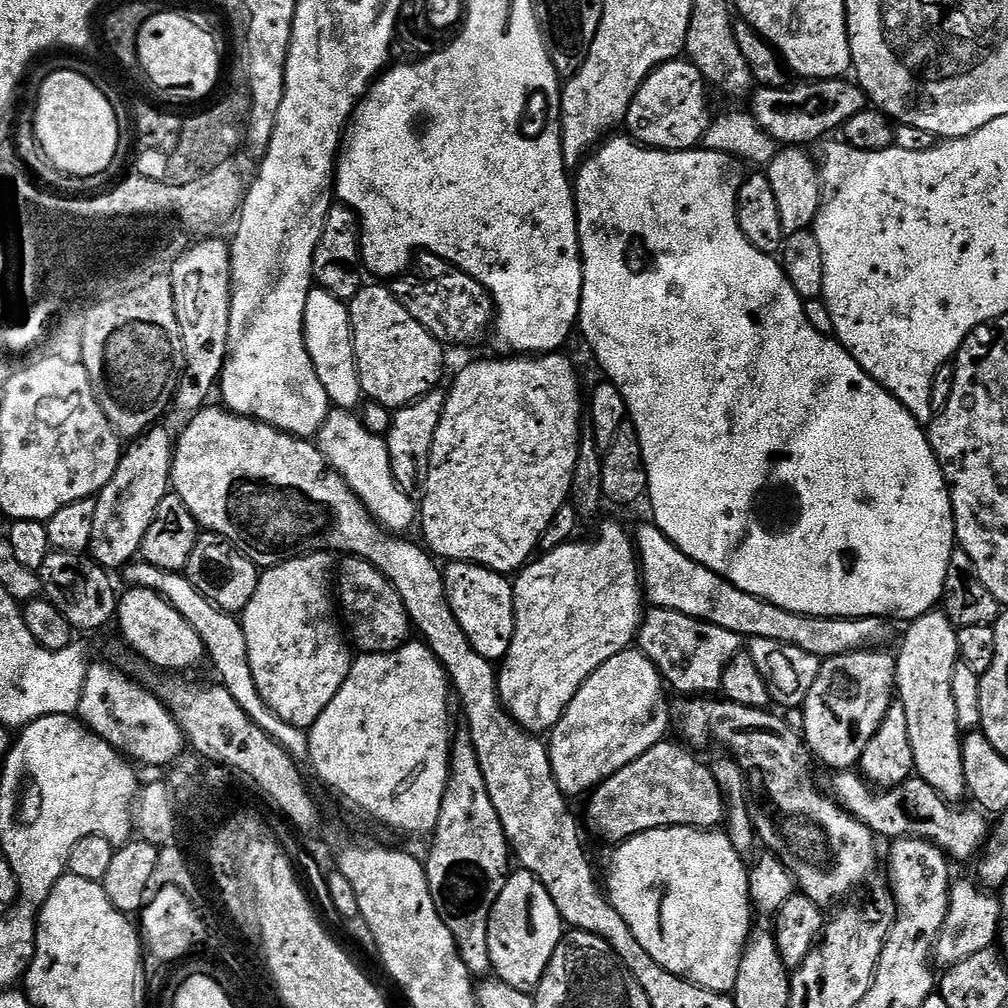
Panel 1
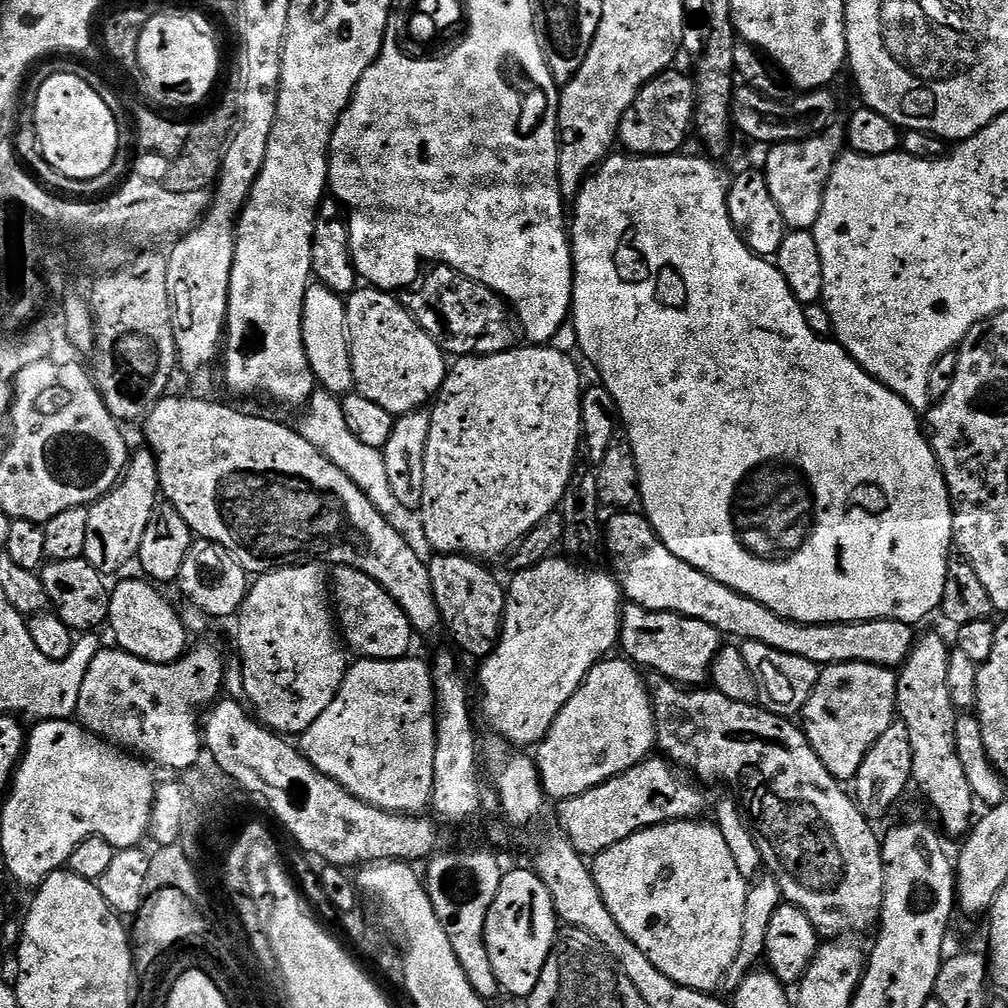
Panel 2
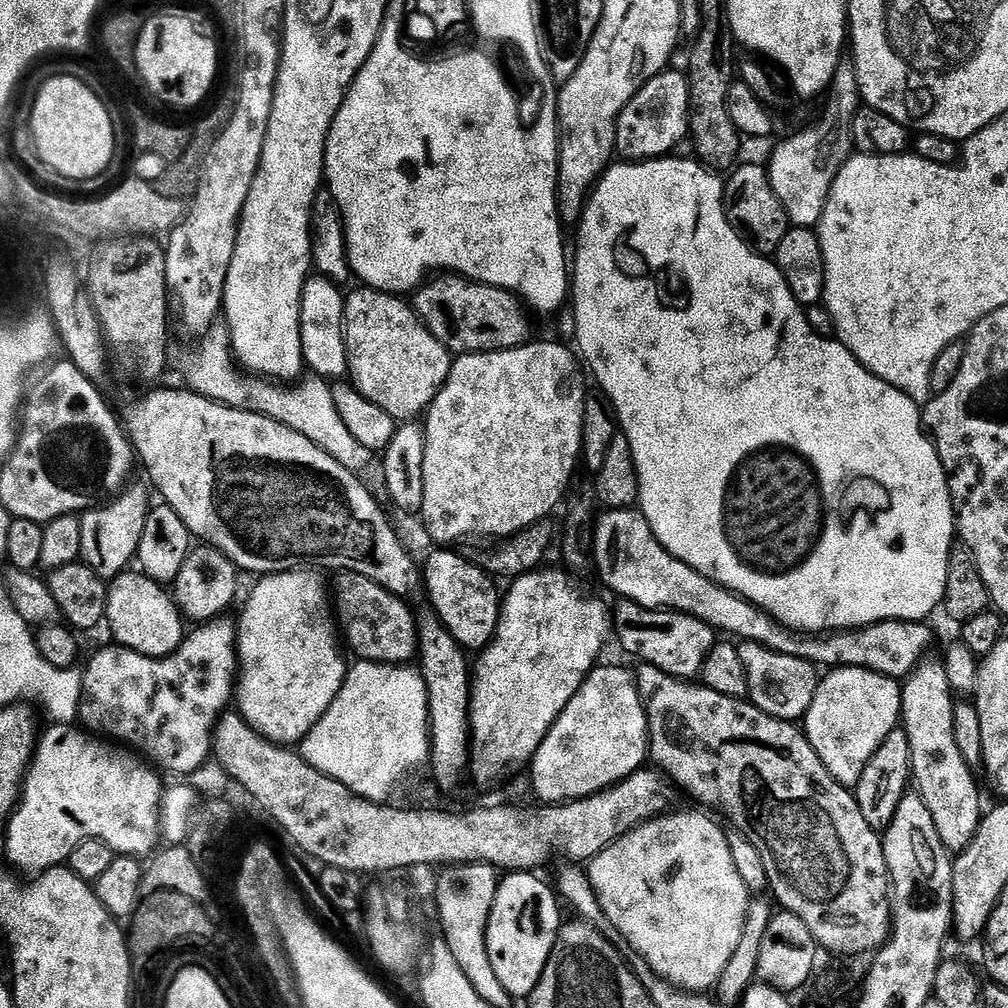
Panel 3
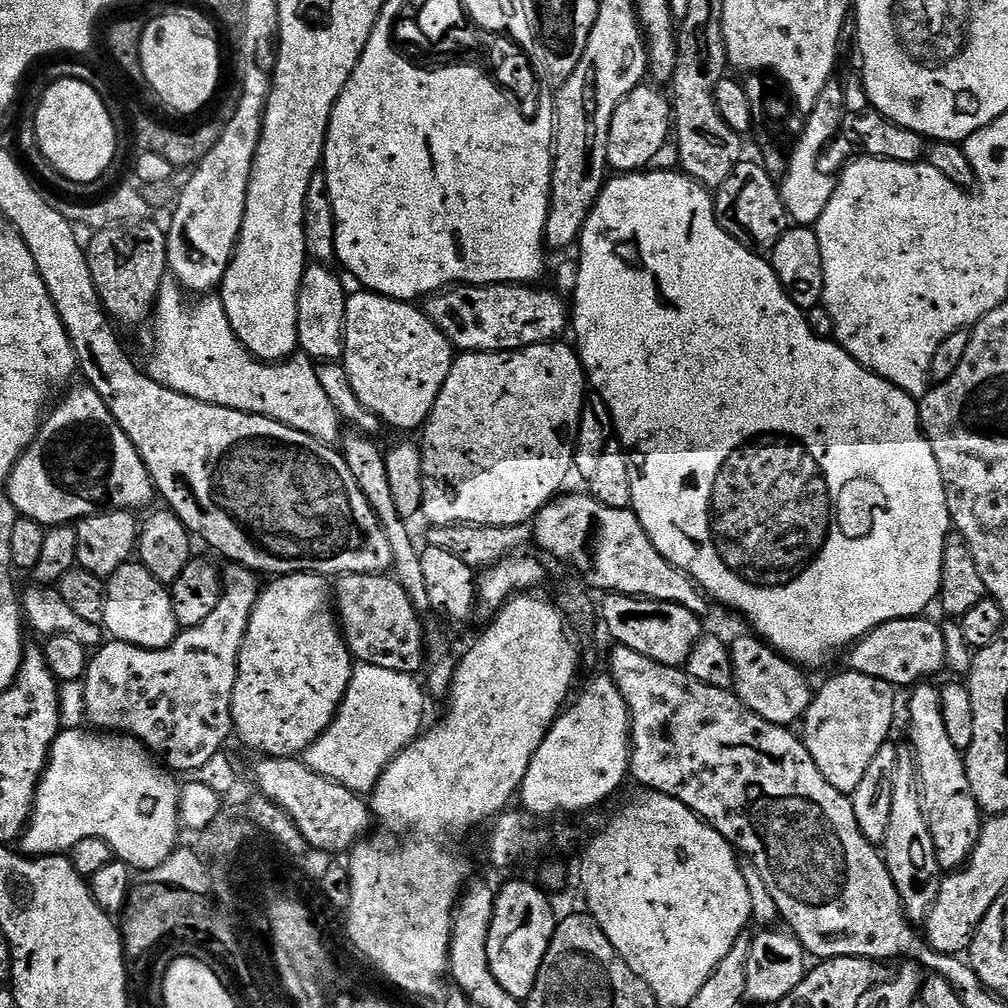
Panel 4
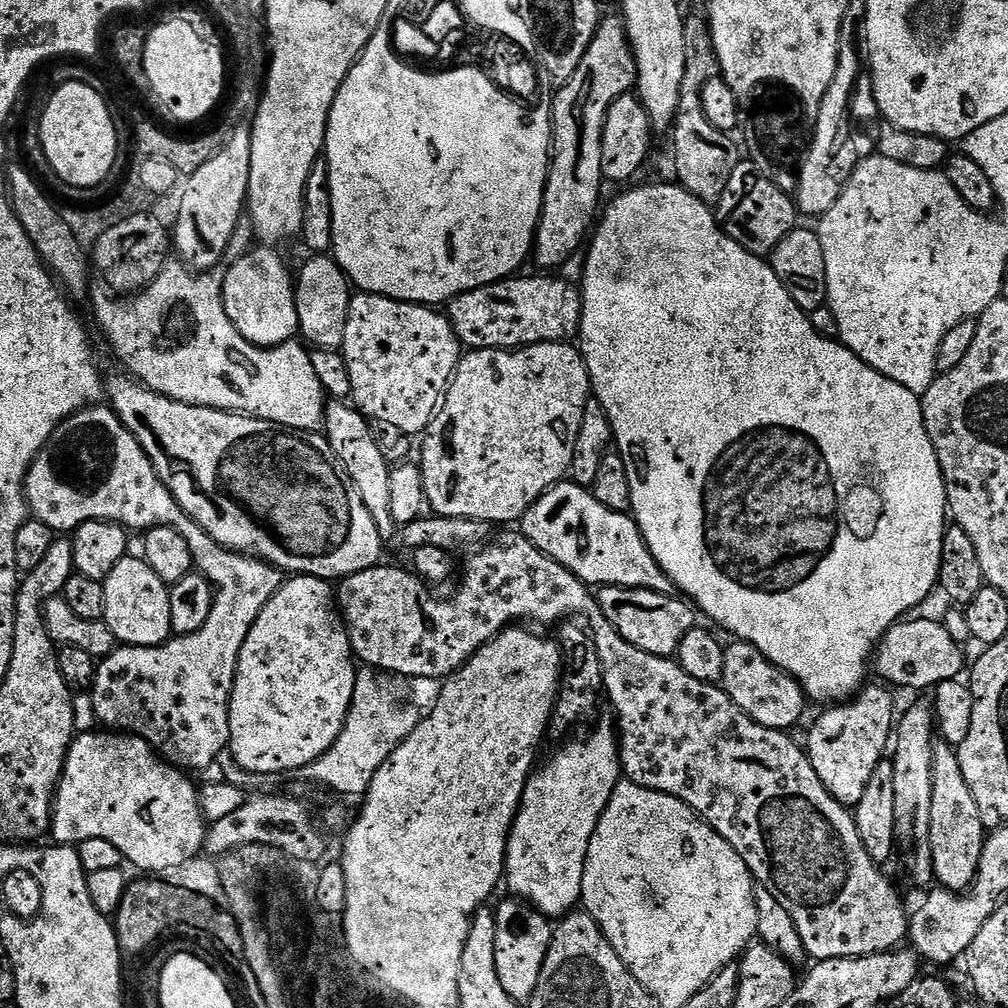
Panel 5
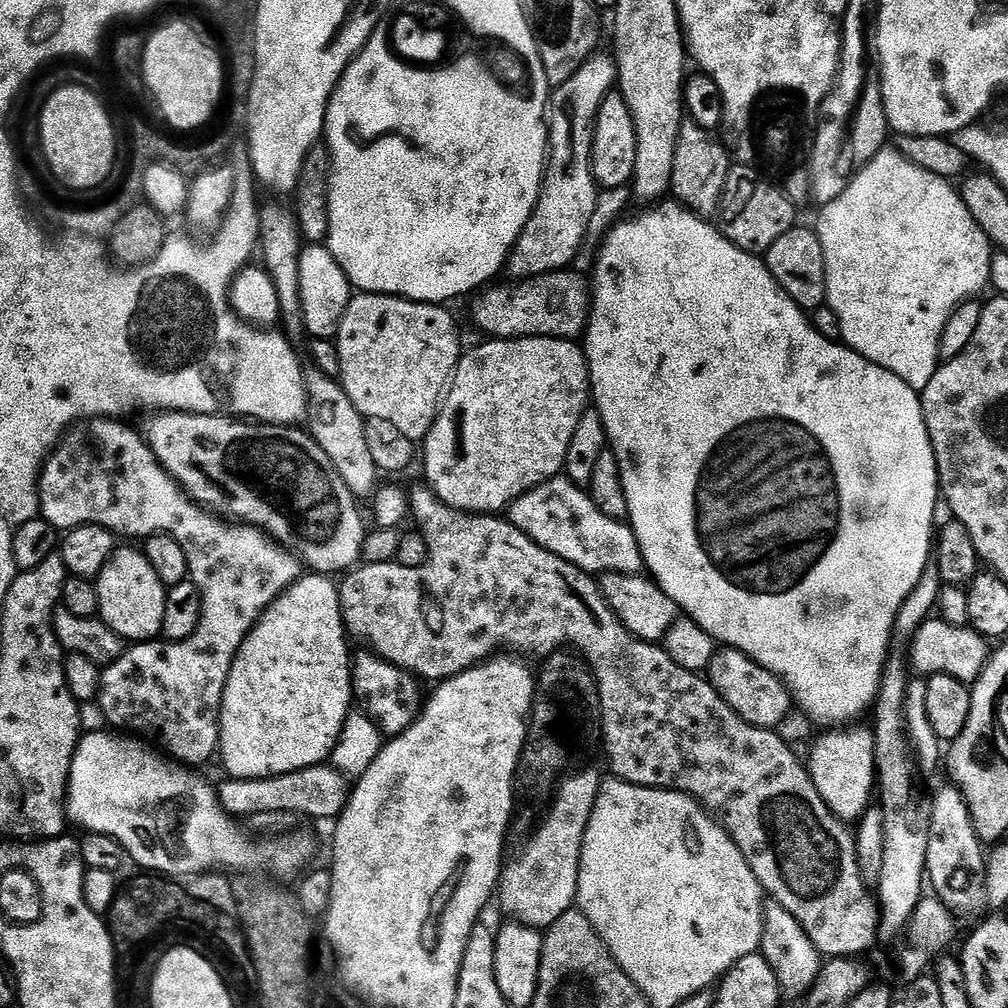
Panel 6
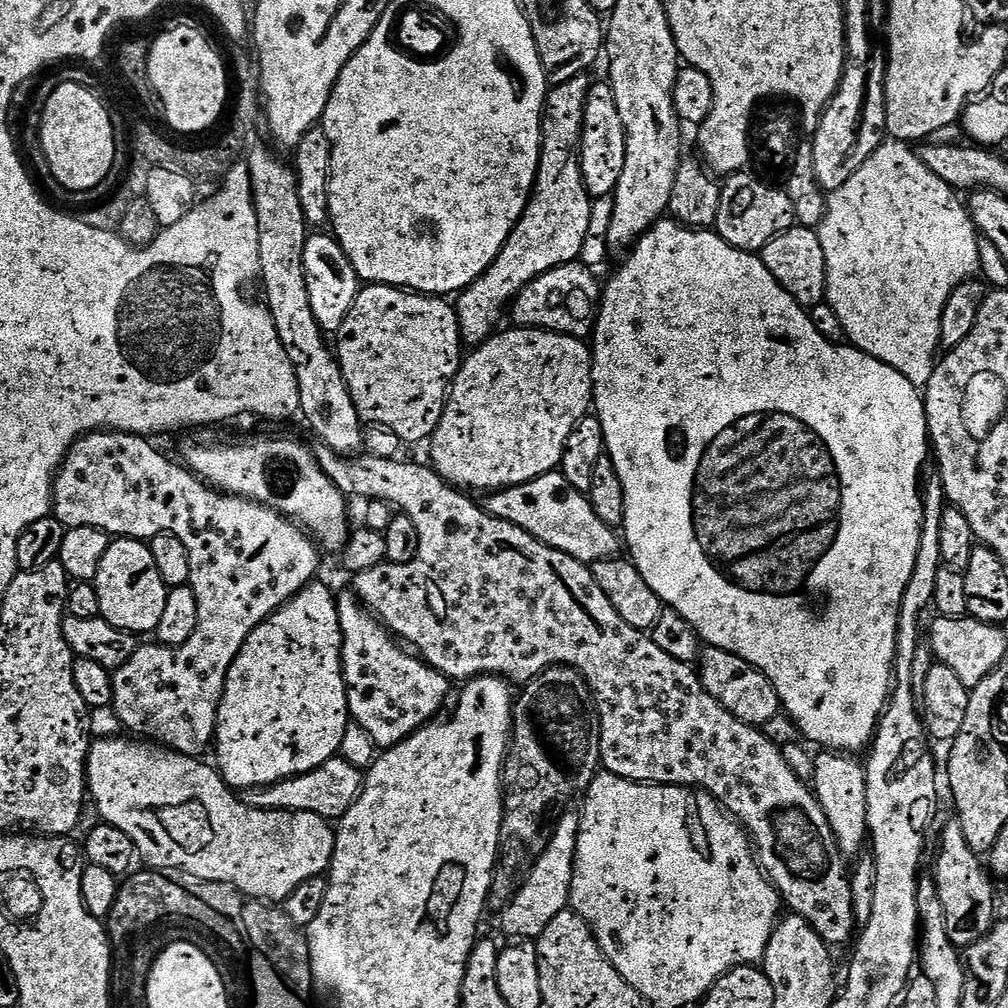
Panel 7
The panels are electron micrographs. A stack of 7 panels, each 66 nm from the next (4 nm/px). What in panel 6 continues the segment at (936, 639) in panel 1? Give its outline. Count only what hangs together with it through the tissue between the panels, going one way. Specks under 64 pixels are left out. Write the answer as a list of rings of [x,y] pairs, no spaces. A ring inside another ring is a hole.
[[[947,786],[935,797],[931,797],[932,821],[930,842],[926,850],[927,883],[934,896],[949,909],[956,918],[972,916],[986,903],[985,865],[986,848],[981,844],[966,806],[966,798],[955,786]]]

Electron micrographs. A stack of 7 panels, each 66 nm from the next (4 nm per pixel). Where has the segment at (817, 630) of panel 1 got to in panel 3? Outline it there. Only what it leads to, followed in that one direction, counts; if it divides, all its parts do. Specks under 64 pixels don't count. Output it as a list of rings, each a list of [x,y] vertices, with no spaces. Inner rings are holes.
[[[639,510],[601,511],[595,517],[594,527],[590,532],[590,553],[594,572],[600,575],[601,582],[610,591],[617,592],[617,597],[633,600],[634,603],[641,604],[644,608],[685,612],[702,622],[706,622],[717,633],[723,634],[725,632],[728,635],[725,637],[735,638],[740,642],[745,640],[758,642],[778,654],[790,654],[794,658],[808,660],[817,666],[825,664],[825,669],[828,670],[833,668],[869,668],[871,672],[877,672],[883,676],[907,678],[927,657],[924,655],[932,648],[932,632],[927,628],[929,625],[915,620],[883,620],[881,624],[869,624],[867,628],[841,630],[825,636],[816,634],[811,638],[790,632],[783,625],[777,623],[776,619],[768,612],[763,612],[757,604],[751,604],[750,601],[743,600],[741,596],[727,592],[721,584],[715,584],[698,570],[686,566],[686,562],[674,558],[674,554],[670,554],[664,549],[662,542],[658,542],[654,530],[650,530],[650,522],[646,522],[643,512]]]

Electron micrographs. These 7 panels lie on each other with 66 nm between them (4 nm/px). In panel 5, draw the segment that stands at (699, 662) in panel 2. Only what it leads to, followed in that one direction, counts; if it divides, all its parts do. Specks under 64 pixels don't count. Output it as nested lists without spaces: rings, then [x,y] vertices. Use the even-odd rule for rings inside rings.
[[[610,586],[601,587],[595,593],[594,599],[600,613],[610,622],[610,626],[614,626],[614,630],[618,630],[618,634],[622,634],[622,638],[626,638],[630,646],[646,654],[675,657],[684,635],[698,624],[693,605],[676,594],[655,592],[645,588]]]

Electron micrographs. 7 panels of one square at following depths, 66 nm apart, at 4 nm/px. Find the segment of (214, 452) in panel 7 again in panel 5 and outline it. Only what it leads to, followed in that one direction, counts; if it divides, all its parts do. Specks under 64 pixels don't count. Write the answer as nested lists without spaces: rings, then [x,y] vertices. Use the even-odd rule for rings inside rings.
[[[127,375],[112,376],[103,381],[103,391],[106,393],[107,403],[116,416],[127,426],[130,434],[136,436],[136,441],[142,446],[142,450],[152,459],[154,470],[158,478],[170,490],[170,494],[182,506],[182,510],[214,542],[233,552],[242,552],[257,560],[265,560],[268,564],[280,569],[284,574],[299,574],[301,576],[316,576],[320,580],[339,582],[350,574],[358,574],[362,570],[370,570],[381,563],[380,551],[383,550],[385,541],[380,535],[374,518],[370,518],[370,510],[362,506],[362,498],[358,498],[358,490],[350,482],[350,478],[344,472],[344,468],[338,462],[334,450],[330,450],[327,440],[319,431],[299,432],[293,428],[283,428],[269,420],[257,420],[254,416],[246,416],[239,412],[220,412],[216,408],[203,408],[202,406],[190,406],[186,402],[178,402],[166,398],[162,394],[150,391],[139,380]]]

